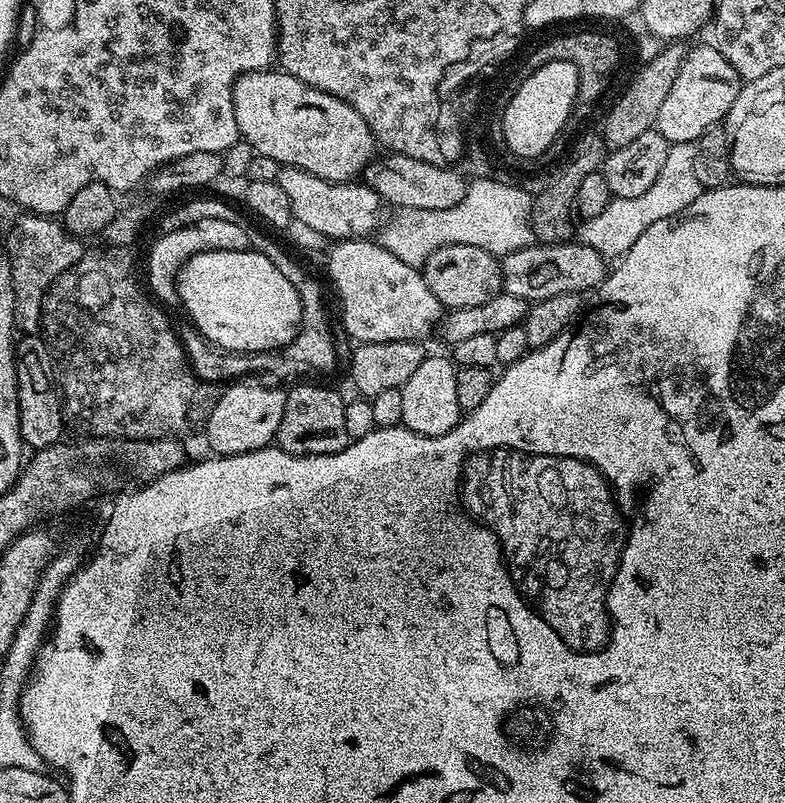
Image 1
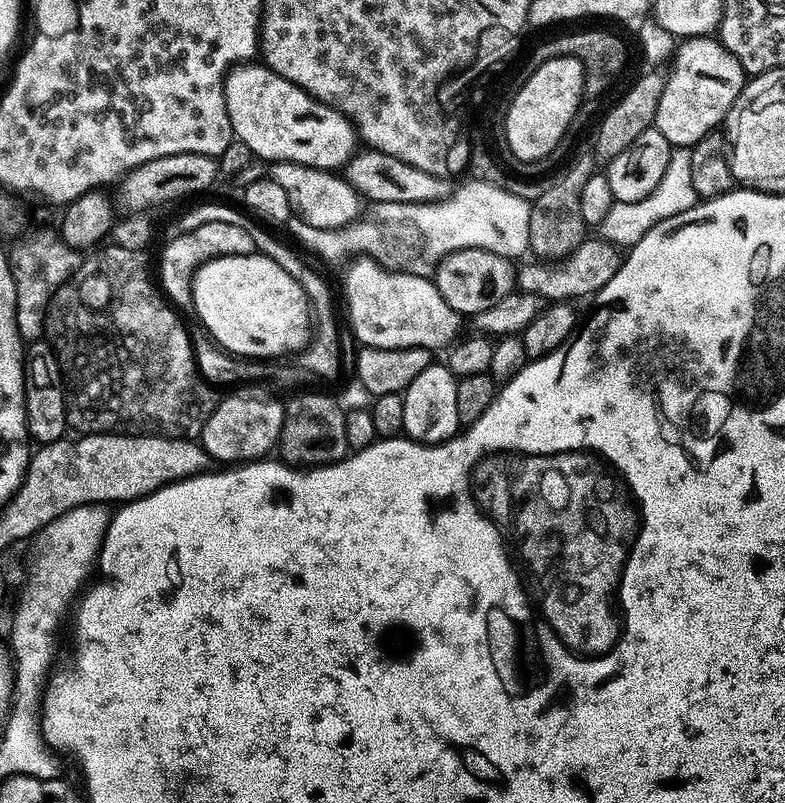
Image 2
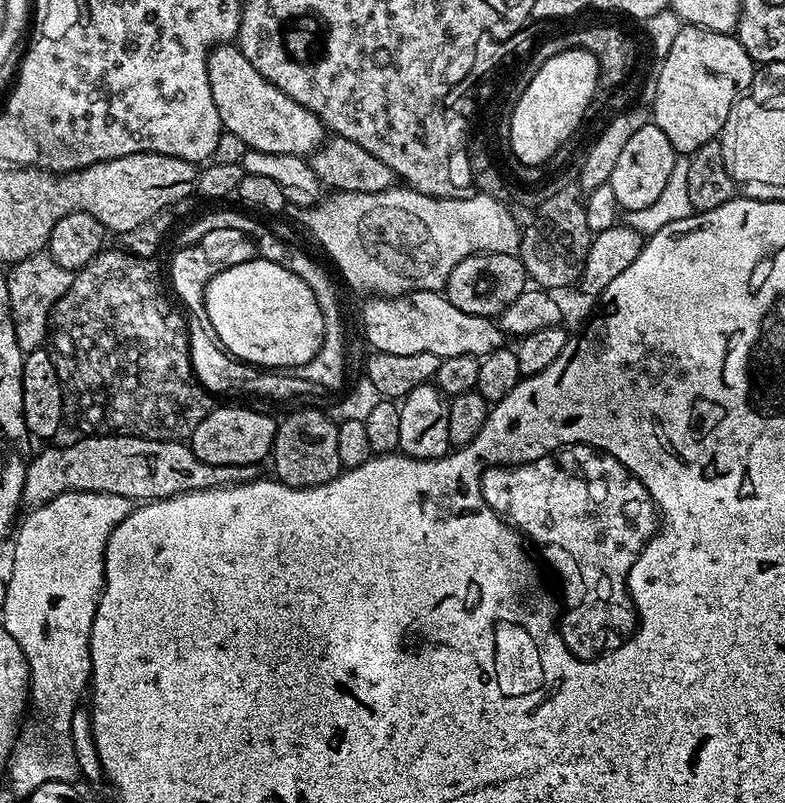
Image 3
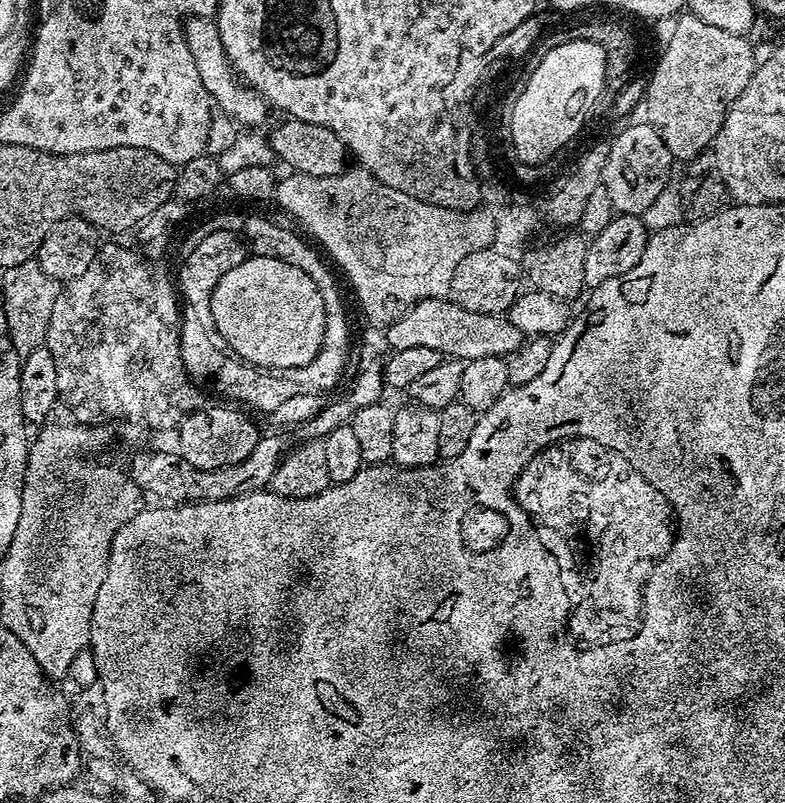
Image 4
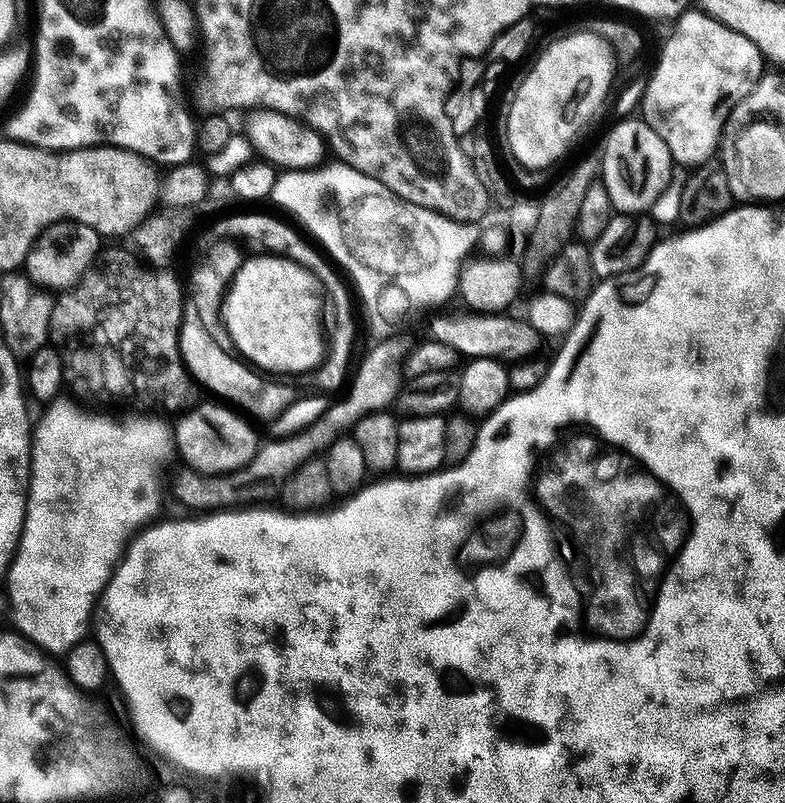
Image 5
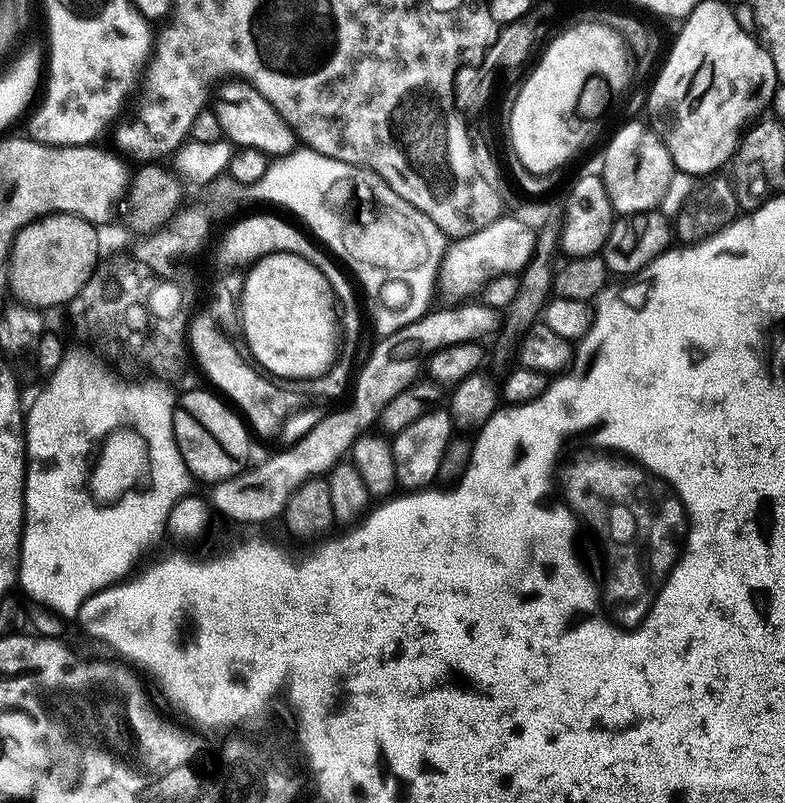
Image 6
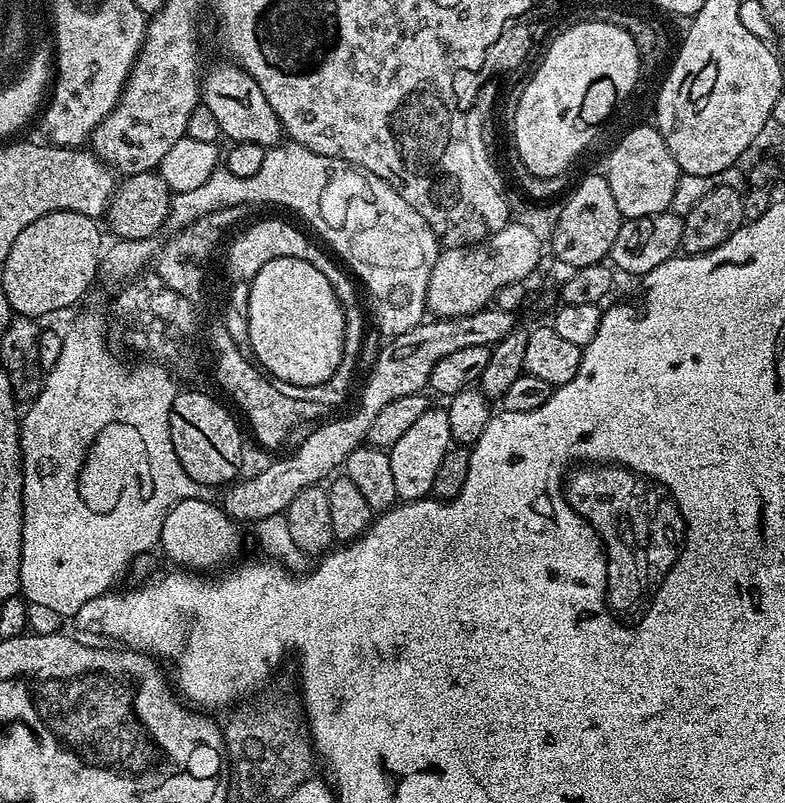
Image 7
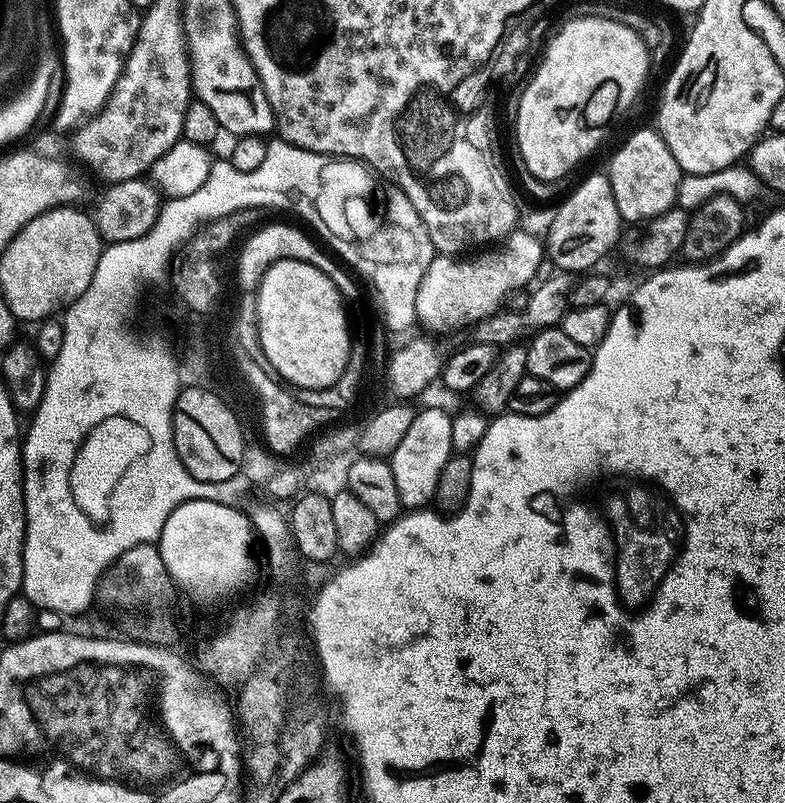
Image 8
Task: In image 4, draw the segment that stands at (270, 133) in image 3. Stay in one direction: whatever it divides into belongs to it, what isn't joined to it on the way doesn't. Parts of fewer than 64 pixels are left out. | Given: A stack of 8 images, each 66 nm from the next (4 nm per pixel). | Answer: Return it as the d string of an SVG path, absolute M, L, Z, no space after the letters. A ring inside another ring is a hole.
M193 16L187 22L189 24L182 29L183 38L188 43L188 49L192 51L192 57L198 66L198 74L206 86L208 95L218 105L219 111L225 116L232 117L240 126L262 123L268 112L270 113L269 105L260 93L252 91L233 75L233 69L229 67L224 55L224 48L220 45L220 35L215 23L202 16Z

